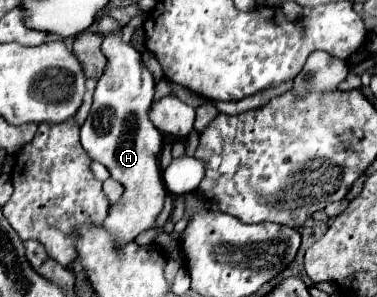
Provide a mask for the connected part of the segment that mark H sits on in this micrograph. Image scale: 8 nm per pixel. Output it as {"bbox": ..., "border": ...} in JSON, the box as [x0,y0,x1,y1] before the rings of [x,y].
{"bbox":[80,33,166,247],"border":[[[122,33],[106,35],[102,53],[108,63],[102,79],[98,79],[90,115],[80,129],[80,141],[86,153],[94,161],[102,163],[110,175],[124,185],[122,201],[110,207],[110,215],[104,221],[104,227],[112,233],[114,243],[120,247],[134,241],[140,231],[156,229],[156,219],[166,197],[158,163],[162,135],[148,119],[148,111],[154,101],[154,79],[144,67],[140,53],[132,45],[122,43]]]}

